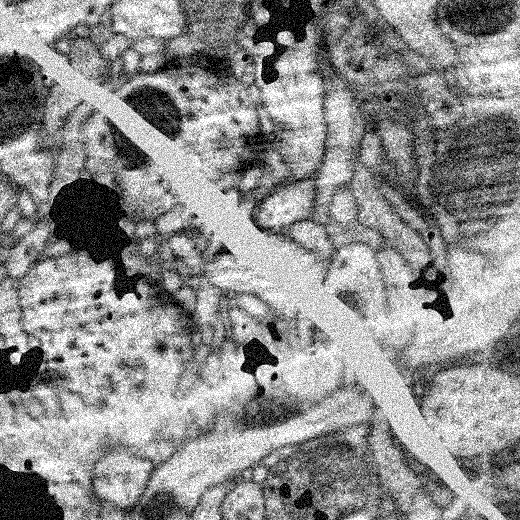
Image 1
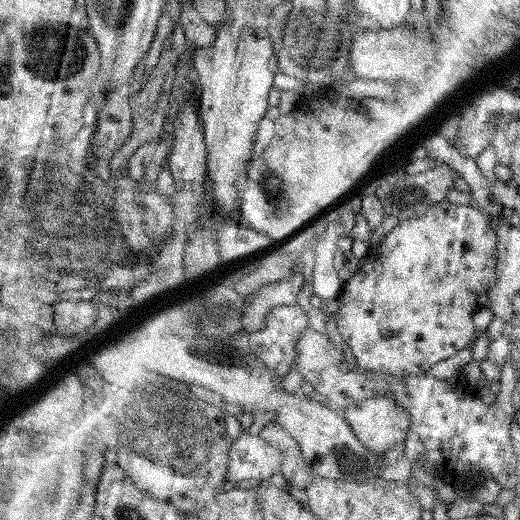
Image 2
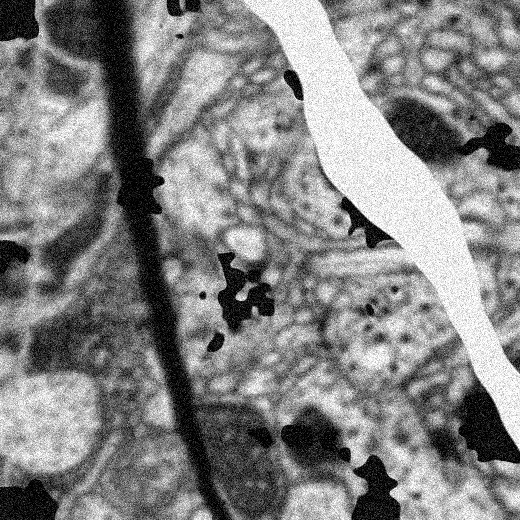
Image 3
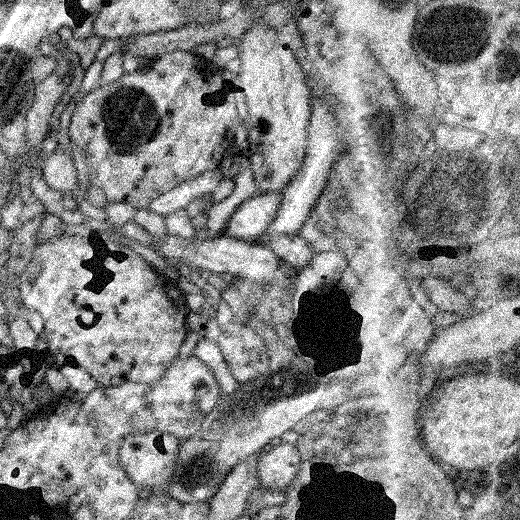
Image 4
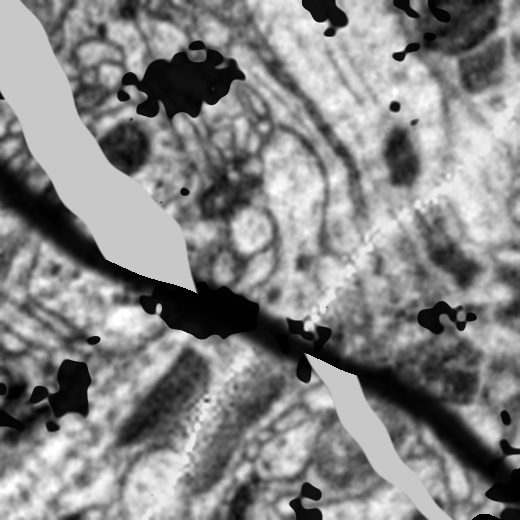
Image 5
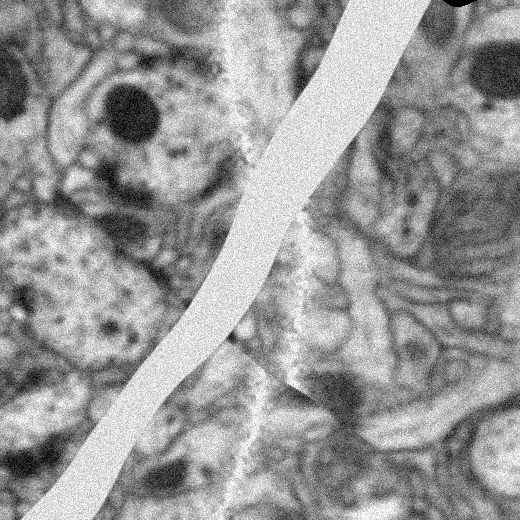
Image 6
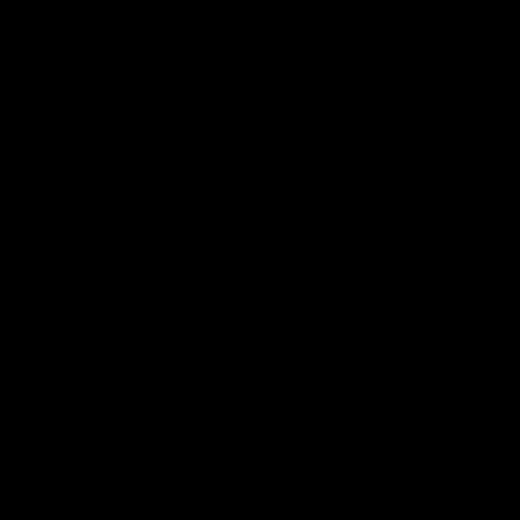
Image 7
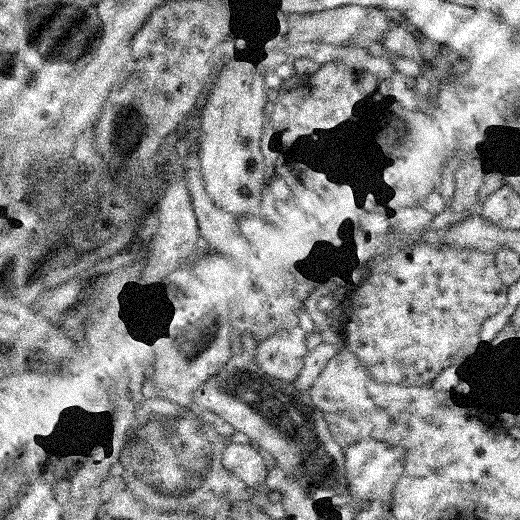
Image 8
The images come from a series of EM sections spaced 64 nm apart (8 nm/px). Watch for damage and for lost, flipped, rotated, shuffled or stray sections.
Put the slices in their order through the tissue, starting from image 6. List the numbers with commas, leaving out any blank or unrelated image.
6, 2, 1, 4, 8, 3, 5

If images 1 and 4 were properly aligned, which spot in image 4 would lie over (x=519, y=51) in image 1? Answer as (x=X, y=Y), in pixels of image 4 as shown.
(x=491, y=79)

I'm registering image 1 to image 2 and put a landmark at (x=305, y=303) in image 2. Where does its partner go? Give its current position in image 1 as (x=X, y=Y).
(x=227, y=337)

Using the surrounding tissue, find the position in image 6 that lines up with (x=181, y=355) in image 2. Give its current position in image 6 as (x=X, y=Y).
(x=372, y=431)

